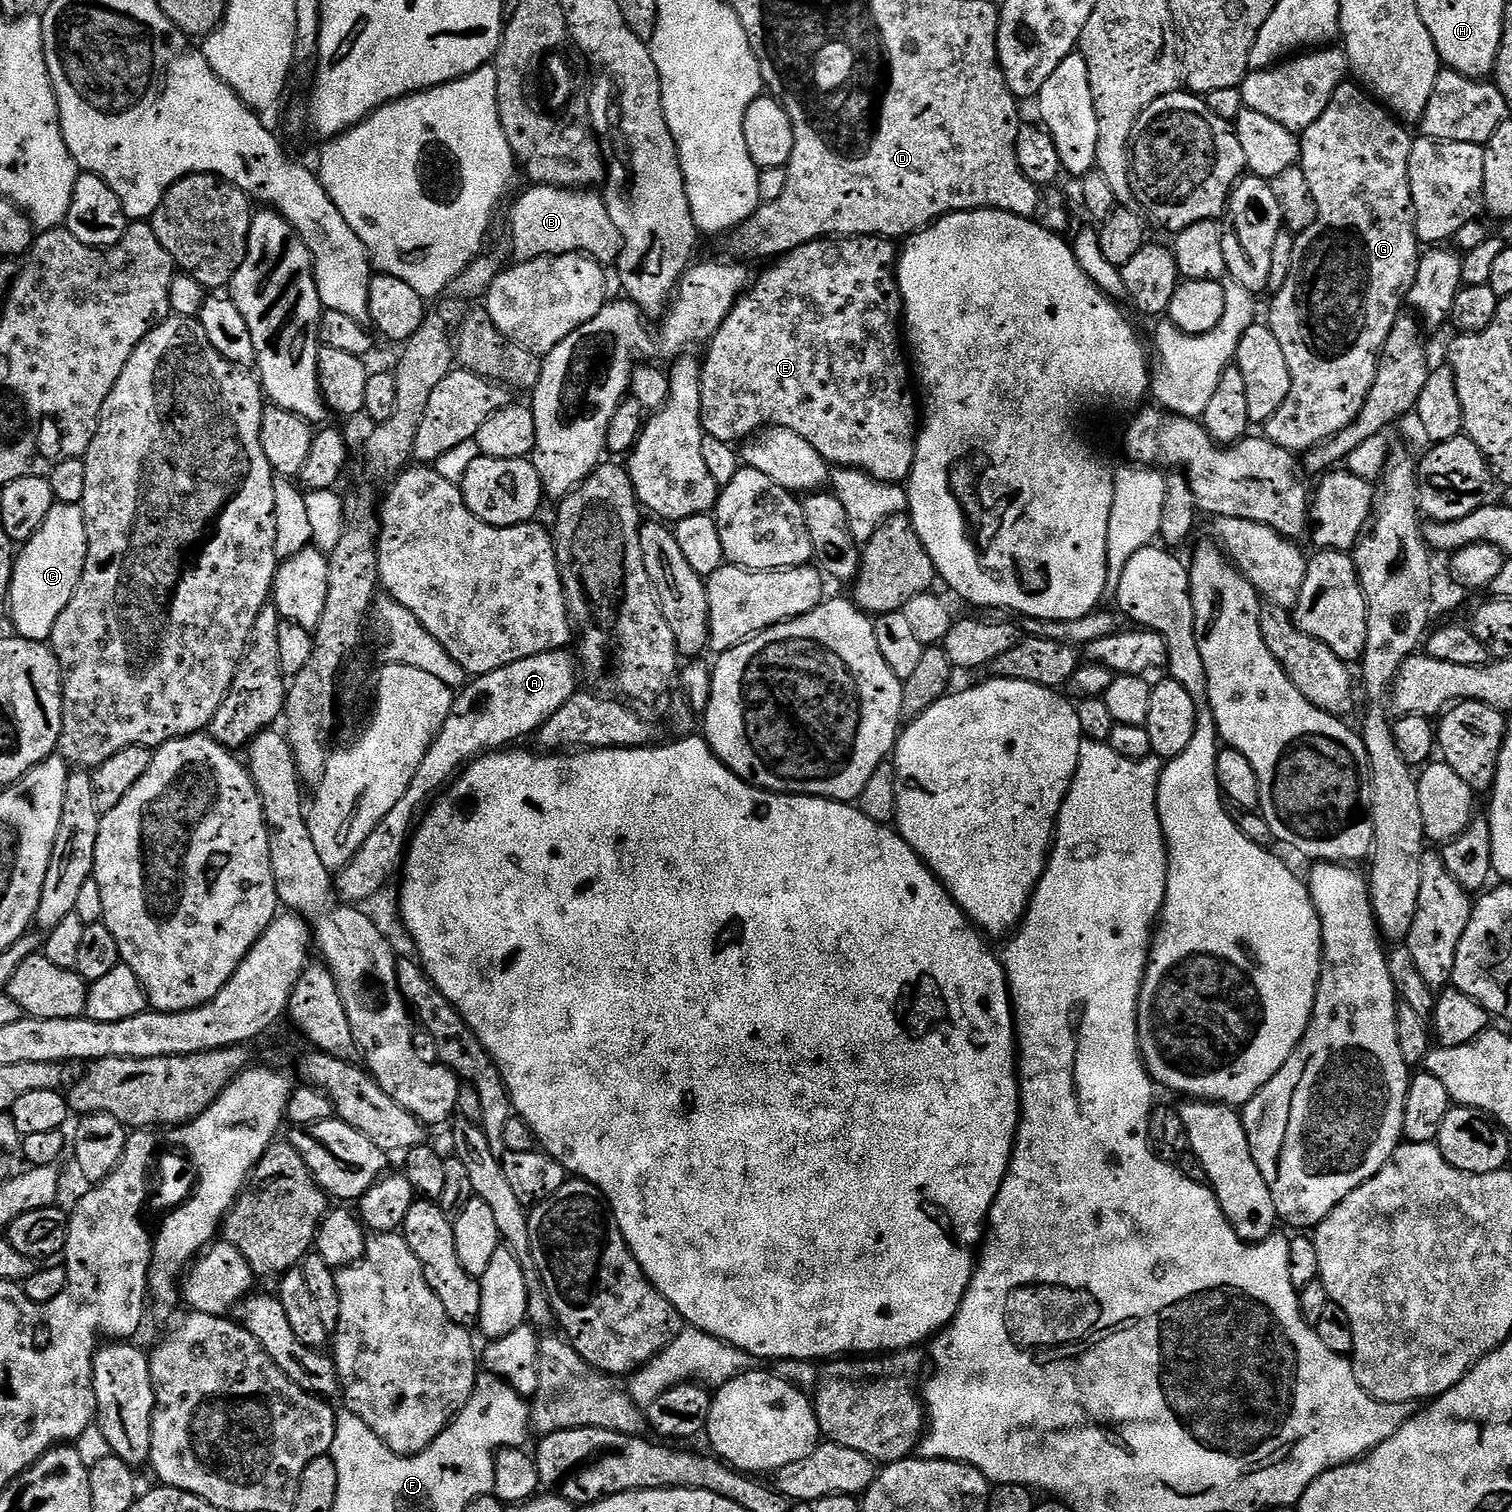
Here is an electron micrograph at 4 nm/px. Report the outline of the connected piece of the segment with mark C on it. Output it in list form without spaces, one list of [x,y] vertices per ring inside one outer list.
[[[57,504],[46,514],[46,522],[19,549],[12,585],[10,586],[11,627],[16,627],[15,635],[25,640],[48,642],[52,639],[54,622],[58,614],[70,606],[74,590],[82,578],[86,566],[88,539],[86,538],[86,518],[80,504]]]

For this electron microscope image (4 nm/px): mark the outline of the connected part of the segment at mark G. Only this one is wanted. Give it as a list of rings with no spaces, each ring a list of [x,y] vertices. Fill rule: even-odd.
[[[1345,82],[1338,86],[1338,90],[1334,90],[1334,98],[1330,98],[1330,106],[1324,111],[1322,118],[1318,118],[1318,122],[1314,122],[1314,126],[1307,128],[1300,136],[1298,166],[1306,174],[1306,182],[1310,182],[1310,194],[1314,194],[1316,203],[1316,220],[1307,230],[1295,237],[1293,265],[1290,266],[1289,277],[1286,278],[1285,285],[1274,292],[1272,309],[1266,317],[1268,327],[1274,330],[1274,338],[1278,338],[1278,343],[1282,346],[1282,354],[1286,354],[1286,366],[1290,366],[1290,394],[1286,394],[1286,402],[1282,402],[1278,414],[1274,414],[1274,418],[1262,425],[1262,432],[1267,440],[1293,454],[1307,453],[1308,449],[1346,430],[1346,426],[1350,426],[1350,422],[1358,418],[1374,386],[1376,367],[1380,365],[1380,352],[1384,348],[1386,338],[1390,338],[1394,322],[1402,315],[1403,308],[1400,307],[1405,307],[1408,291],[1414,286],[1422,255],[1422,244],[1416,238],[1416,213],[1412,211],[1412,187],[1408,177],[1414,136],[1403,127],[1407,128],[1389,109],[1373,99],[1359,83]]]

